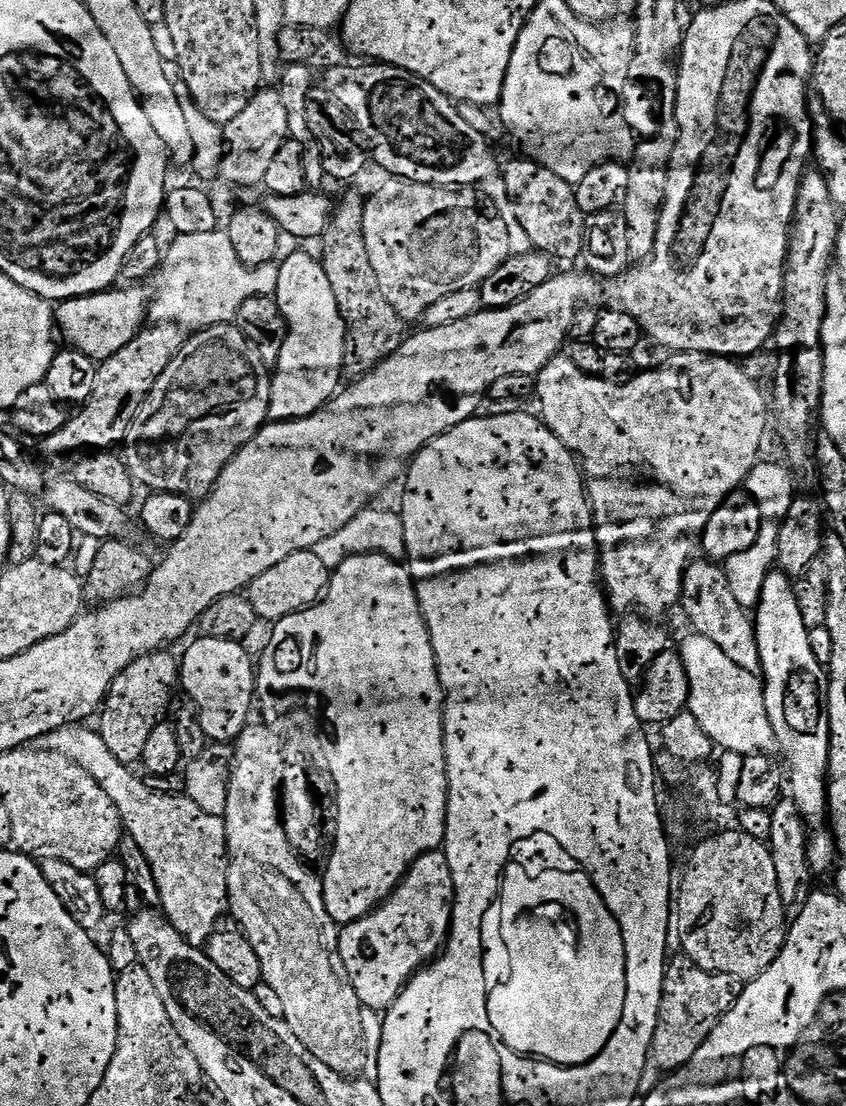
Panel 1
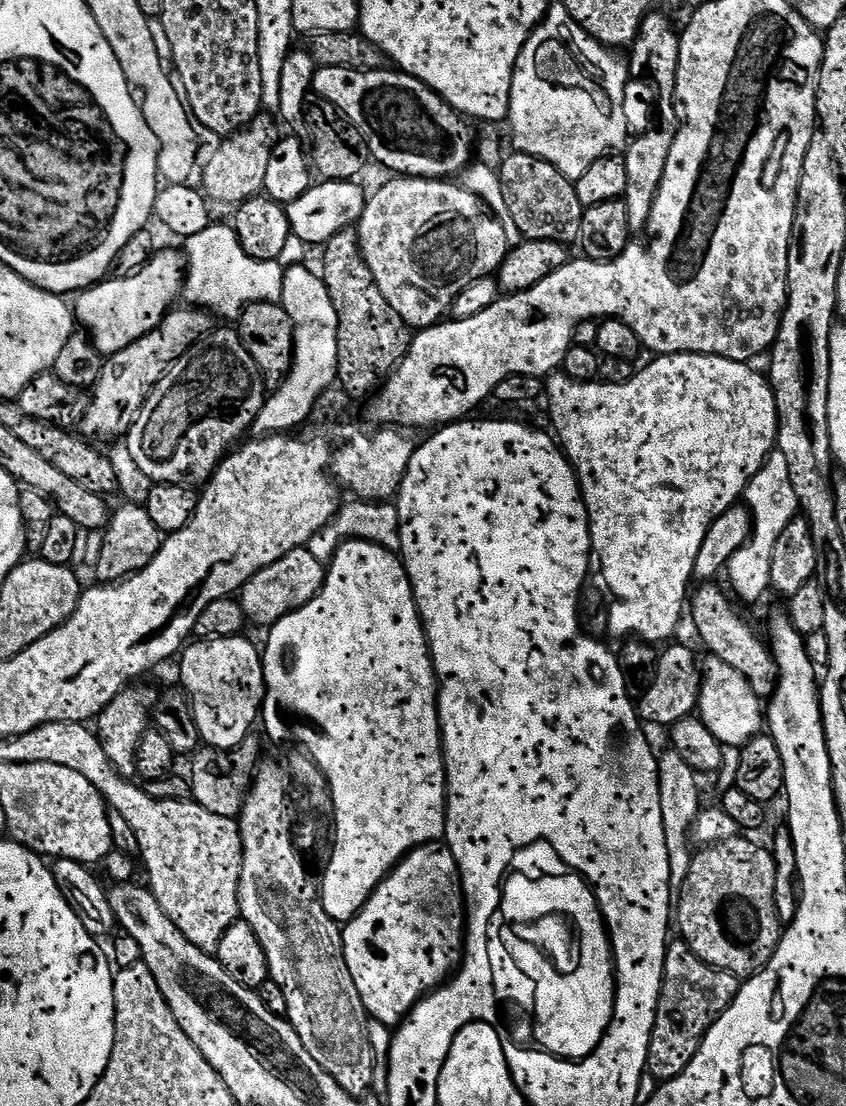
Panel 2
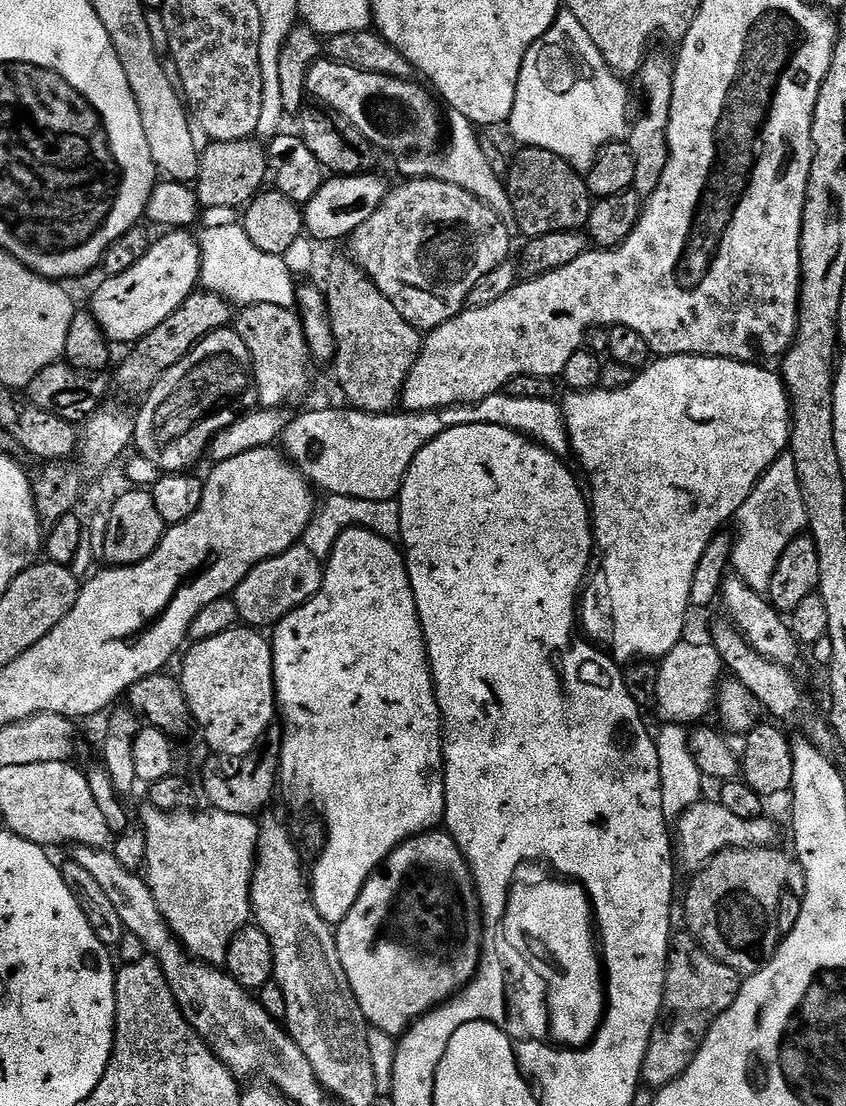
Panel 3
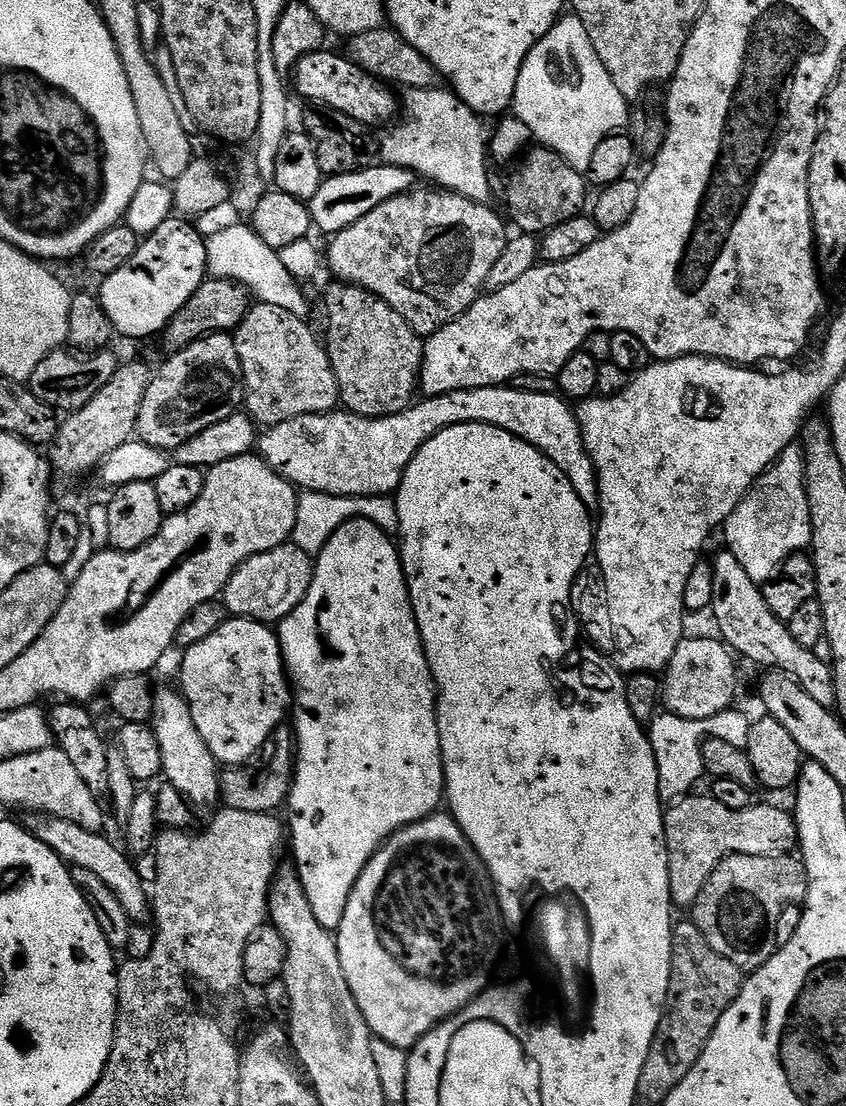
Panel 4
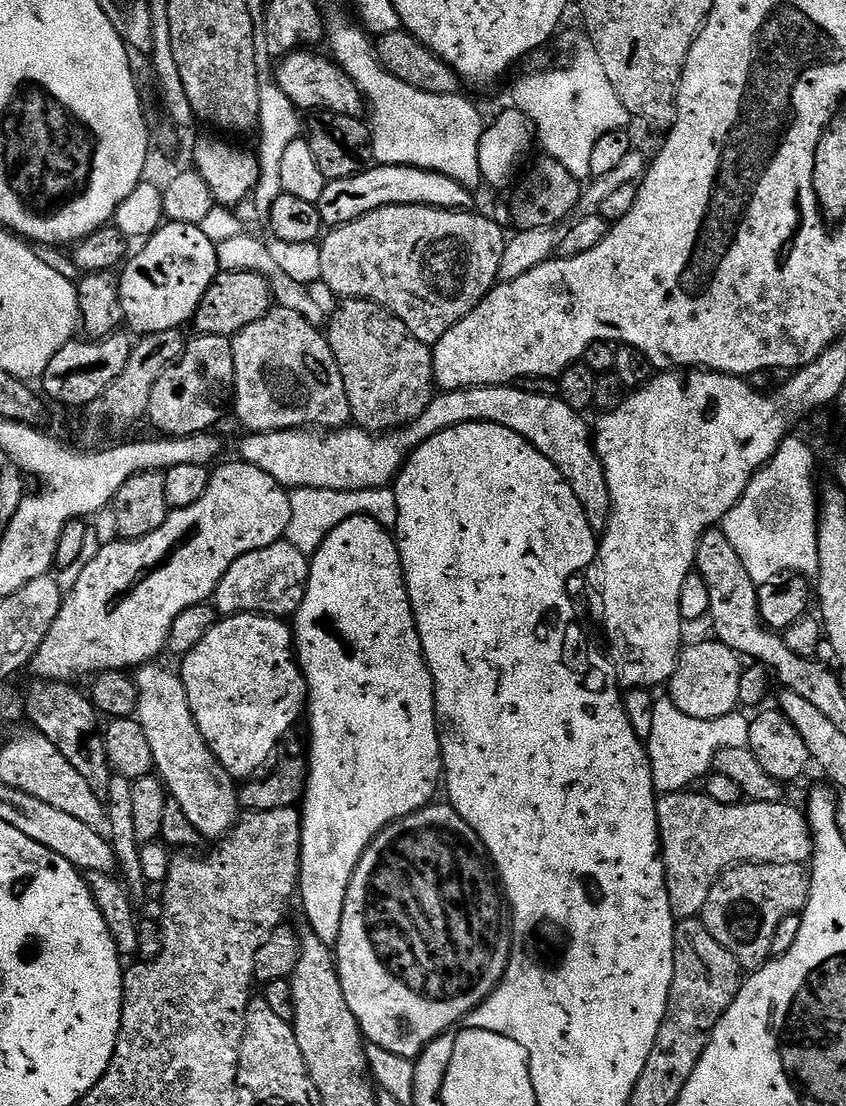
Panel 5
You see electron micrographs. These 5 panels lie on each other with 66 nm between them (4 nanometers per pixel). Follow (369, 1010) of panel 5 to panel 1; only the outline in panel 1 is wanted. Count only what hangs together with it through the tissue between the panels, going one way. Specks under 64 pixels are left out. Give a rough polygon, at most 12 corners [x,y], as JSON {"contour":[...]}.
{"contour":[[442,850],[340,928],[363,1007],[387,1012],[452,930]]}

